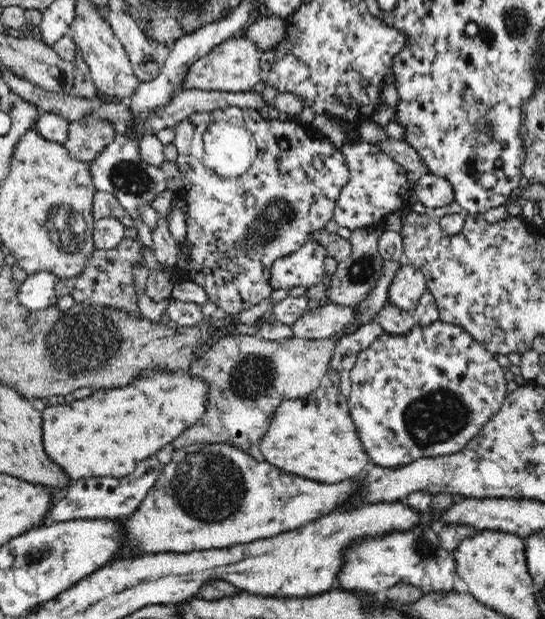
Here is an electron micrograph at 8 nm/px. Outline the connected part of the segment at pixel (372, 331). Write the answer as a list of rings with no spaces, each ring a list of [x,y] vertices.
[[[377,319],[370,320],[364,325],[360,325],[358,329],[353,332],[348,332],[340,336],[334,342],[334,351],[330,356],[330,361],[327,365],[327,373],[339,373],[342,368],[342,361],[344,357],[350,355],[358,355],[360,351],[366,351],[378,336],[383,334],[382,326]]]

